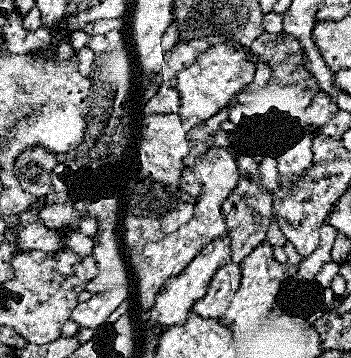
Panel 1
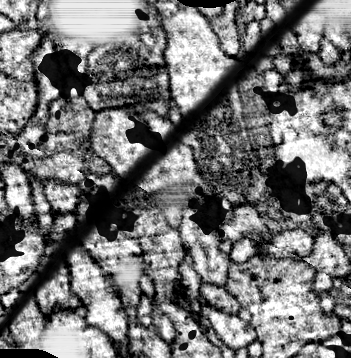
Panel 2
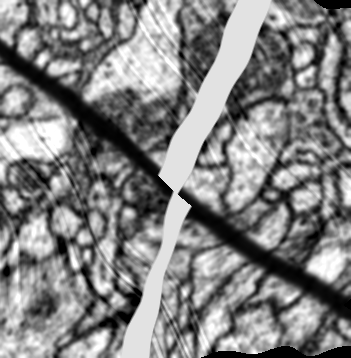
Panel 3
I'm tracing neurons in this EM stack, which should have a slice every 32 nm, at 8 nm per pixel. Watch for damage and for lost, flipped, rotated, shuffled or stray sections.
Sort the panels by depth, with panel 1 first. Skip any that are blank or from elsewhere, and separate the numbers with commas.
1, 2, 3

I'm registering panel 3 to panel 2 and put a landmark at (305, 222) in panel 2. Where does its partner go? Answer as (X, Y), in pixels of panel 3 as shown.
(51, 196)

